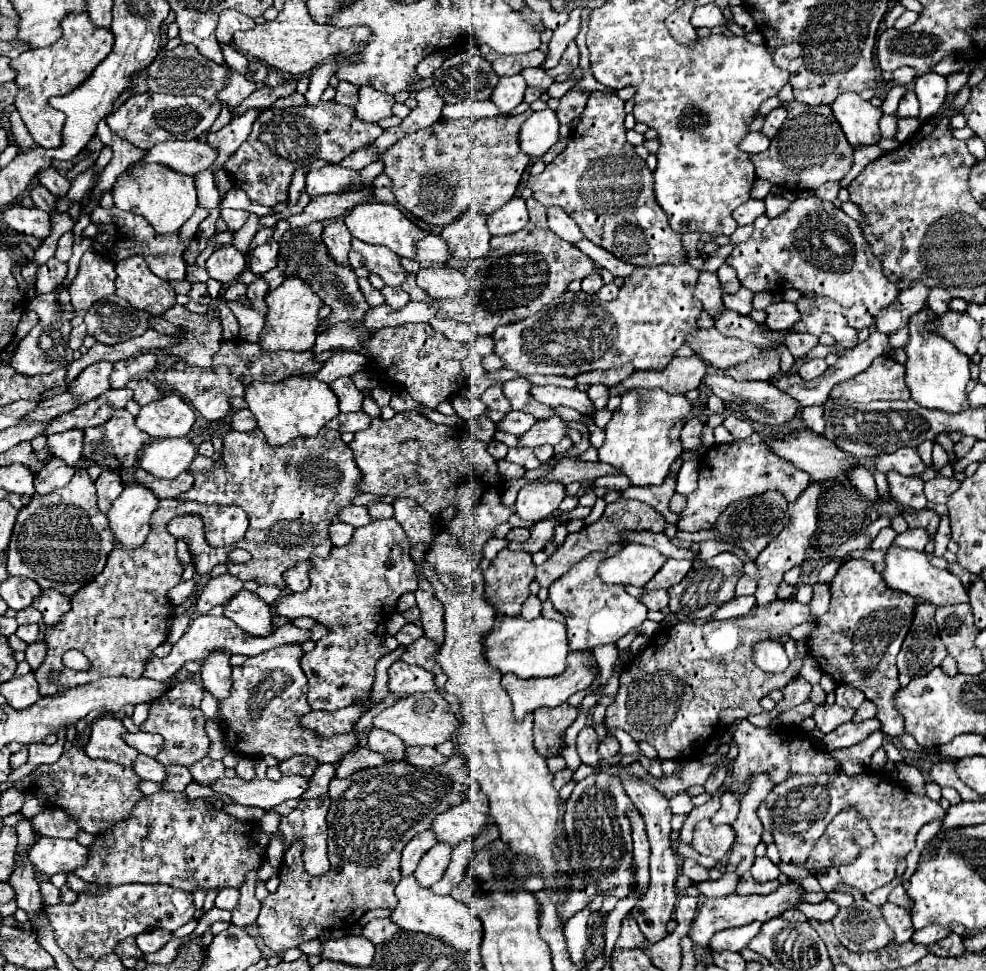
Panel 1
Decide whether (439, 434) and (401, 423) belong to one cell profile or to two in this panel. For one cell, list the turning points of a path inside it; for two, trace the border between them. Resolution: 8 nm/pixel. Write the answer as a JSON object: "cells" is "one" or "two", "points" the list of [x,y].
{"cells":"one","points":[[420,433]]}

